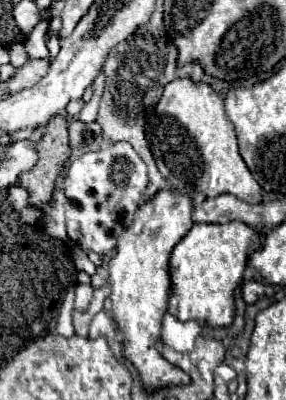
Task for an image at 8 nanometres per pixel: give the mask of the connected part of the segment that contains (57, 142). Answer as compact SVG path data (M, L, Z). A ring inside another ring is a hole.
M56 115L48 121L46 133L36 147L40 155L38 165L32 171L22 173L18 177L18 185L28 191L30 207L40 209L52 203L56 177L64 169L71 154L68 122L65 116Z

